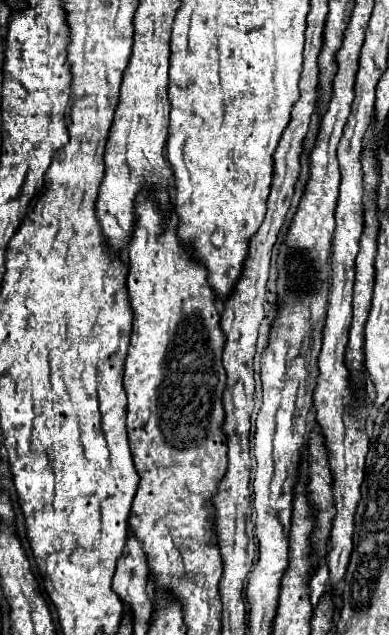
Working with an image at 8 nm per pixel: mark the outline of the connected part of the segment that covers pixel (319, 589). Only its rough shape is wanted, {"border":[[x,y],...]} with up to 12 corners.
{"border":[[321,564],[310,580],[312,606],[327,591],[329,568]]}

